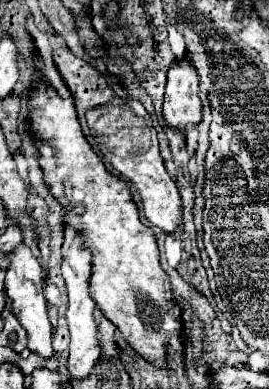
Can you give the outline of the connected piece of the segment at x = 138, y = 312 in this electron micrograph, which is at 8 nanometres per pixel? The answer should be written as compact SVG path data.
M42 77L30 93L30 107L30 127L40 151L46 185L66 209L64 221L74 229L86 231L86 243L94 255L90 277L92 299L138 355L156 363L156 367L166 367L168 341L182 329L182 321L174 313L170 279L160 267L152 229L142 225L126 183L108 173L92 151L80 129L74 99L60 99L48 79Z

